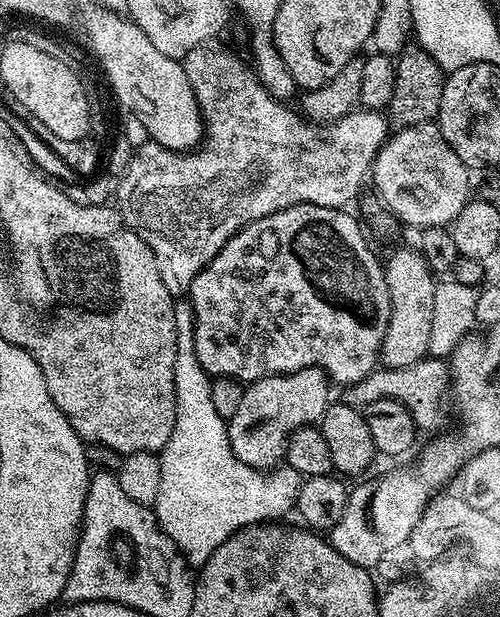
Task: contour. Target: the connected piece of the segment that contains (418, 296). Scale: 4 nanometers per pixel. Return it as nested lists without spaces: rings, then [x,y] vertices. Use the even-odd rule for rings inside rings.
[[[401,246],[383,262],[385,279],[389,285],[389,295],[393,297],[391,320],[387,324],[387,332],[383,336],[381,356],[382,367],[407,368],[407,364],[420,362],[428,355],[432,318],[436,314],[436,288],[434,271],[430,270],[427,260],[420,249]]]

